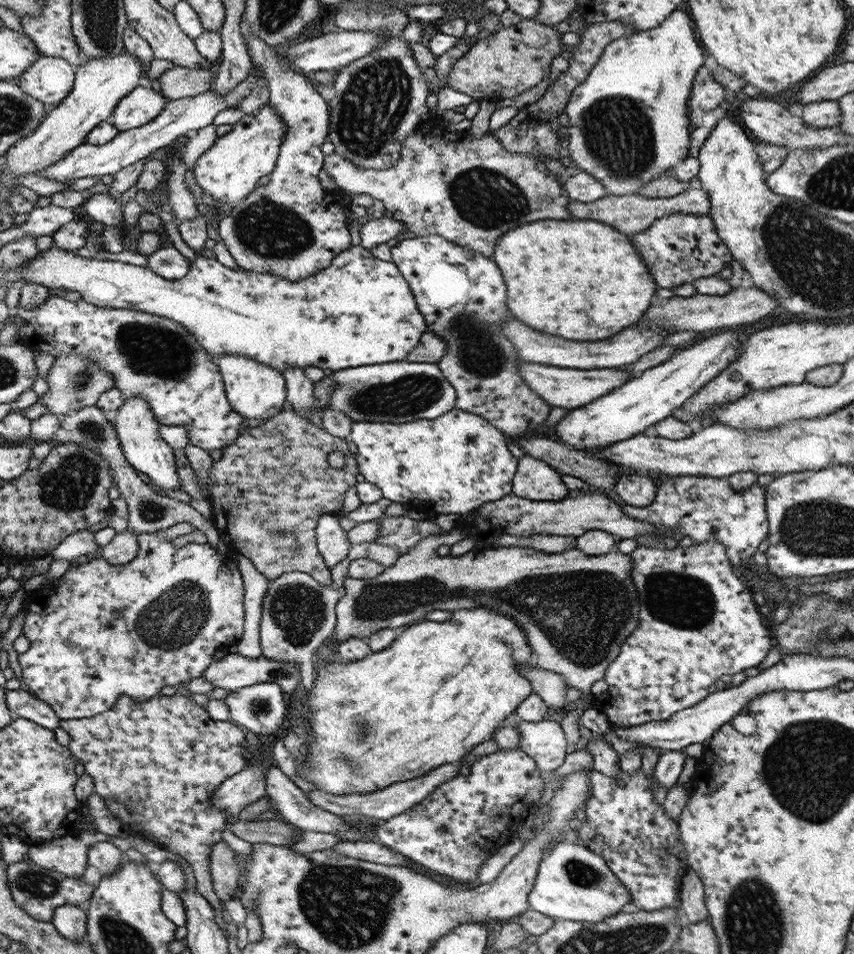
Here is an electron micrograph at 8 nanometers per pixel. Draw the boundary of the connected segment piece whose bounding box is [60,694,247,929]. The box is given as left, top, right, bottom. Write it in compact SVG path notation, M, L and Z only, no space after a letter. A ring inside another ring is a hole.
M179 694L172 697L162 697L159 695L154 699L142 703L124 697L118 700L118 703L110 711L102 712L100 715L92 716L88 719L60 720L60 728L64 729L64 731L70 735L71 740L67 748L70 748L71 752L79 759L78 763L84 765L85 774L91 776L95 783L94 792L104 799L107 807L118 817L118 820L122 823L120 828L130 835L134 836L138 833L142 835L143 838L146 838L146 840L160 843L168 851L170 850L170 852L179 854L182 858L185 858L193 868L196 879L196 889L203 896L208 896L208 900L212 900L212 907L217 908L216 920L220 920L220 924L224 924L224 929L227 928L222 914L223 905L213 887L209 857L212 846L222 841L222 832L224 832L224 826L226 826L226 812L213 808L213 806L211 806L211 800L214 798L216 790L218 790L227 779L238 774L238 772L242 771L244 766L246 766L246 758L244 758L244 752L242 752L242 742L246 742L247 734L244 734L240 728L236 728L236 726L230 724L230 722L216 721L212 718L211 714L208 713L208 710L200 708L198 704L192 702L192 699L184 698L184 696ZM135 824L138 824L138 831L132 830L132 826Z

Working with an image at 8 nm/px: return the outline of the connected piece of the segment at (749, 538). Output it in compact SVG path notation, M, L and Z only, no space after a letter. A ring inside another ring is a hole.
M681 476L662 479L654 500L648 506L624 504L622 509L636 520L663 524L677 540L690 536L695 542L719 542L725 548L730 564L739 570L753 562L752 556L769 533L764 490L755 483L748 490L736 492L726 478Z

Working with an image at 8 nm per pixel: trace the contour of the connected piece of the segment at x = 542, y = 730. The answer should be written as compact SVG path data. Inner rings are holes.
M513 718L516 730L521 734L519 748L535 758L542 773L552 772L564 764L566 738L558 722L542 720L530 723Z

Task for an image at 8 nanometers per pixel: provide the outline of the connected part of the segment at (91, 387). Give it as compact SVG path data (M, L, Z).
M60 356L55 358L52 367L46 376L48 390L38 397L37 402L46 404L50 413L61 417L70 412L80 410L84 407L91 407L99 400L103 392L110 391L115 387L115 380L108 371L105 371L96 361L80 356Z

